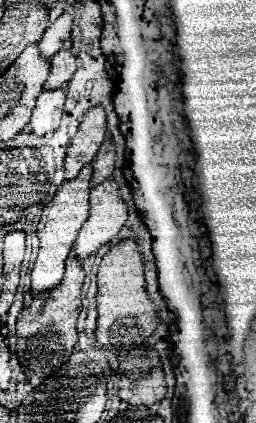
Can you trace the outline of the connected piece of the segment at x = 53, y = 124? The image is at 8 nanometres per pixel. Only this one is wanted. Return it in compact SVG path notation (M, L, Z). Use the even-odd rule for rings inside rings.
M63 90L41 92L41 96L37 98L37 104L33 108L29 132L35 136L45 136L45 134L55 132L59 128L63 104L65 104L65 92Z

